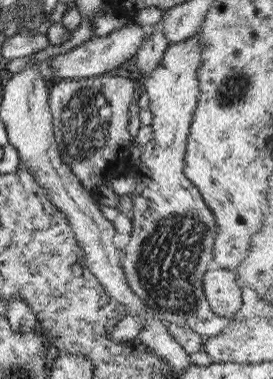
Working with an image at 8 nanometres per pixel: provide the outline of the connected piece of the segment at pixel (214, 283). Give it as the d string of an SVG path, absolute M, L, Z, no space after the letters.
M210 266L203 274L202 288L213 313L231 319L241 305L240 285L234 271Z

